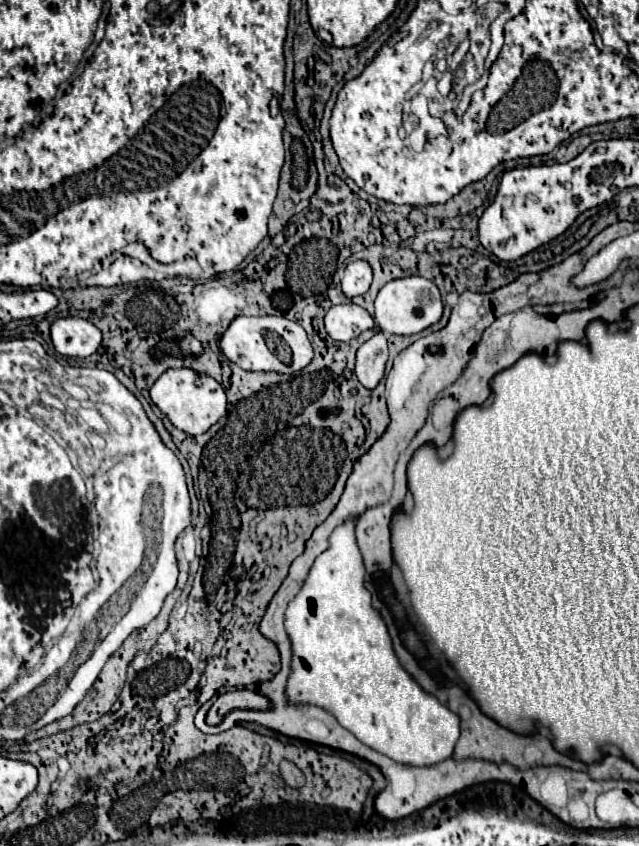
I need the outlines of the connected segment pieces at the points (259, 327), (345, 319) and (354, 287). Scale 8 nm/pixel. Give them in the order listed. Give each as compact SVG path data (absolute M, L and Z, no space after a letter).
M240 316L236 318L220 340L226 358L250 372L278 372L296 374L312 362L312 346L300 324L284 316Z
M338 304L328 310L328 334L332 340L346 342L372 326L370 314L356 304Z
M366 260L350 262L342 276L342 292L348 298L364 294L372 284L372 276L374 276L374 272L372 272L370 264L366 264Z

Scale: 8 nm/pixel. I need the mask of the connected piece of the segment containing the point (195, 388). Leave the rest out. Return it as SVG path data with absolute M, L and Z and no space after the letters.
M190 368L164 372L150 388L150 398L178 430L192 436L204 434L227 415L227 397L220 384L214 378L196 378L196 372Z

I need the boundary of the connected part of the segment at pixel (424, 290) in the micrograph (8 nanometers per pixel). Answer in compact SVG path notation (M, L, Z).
M410 276L410 278L388 282L378 292L378 298L374 304L376 304L374 320L380 326L380 330L386 334L400 334L400 336L420 334L424 328L438 324L442 318L442 296L436 284L420 276Z

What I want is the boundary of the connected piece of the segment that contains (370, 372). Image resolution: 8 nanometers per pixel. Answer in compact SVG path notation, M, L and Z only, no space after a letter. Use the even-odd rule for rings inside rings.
M370 338L364 346L360 346L360 354L356 356L356 372L358 380L364 388L374 390L384 376L388 360L386 338Z

